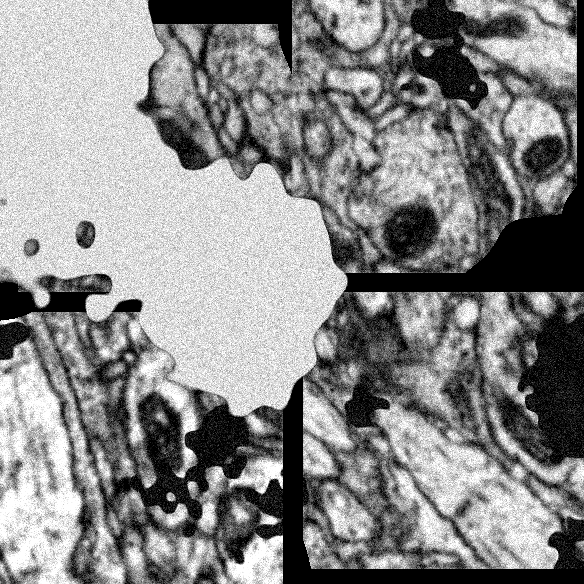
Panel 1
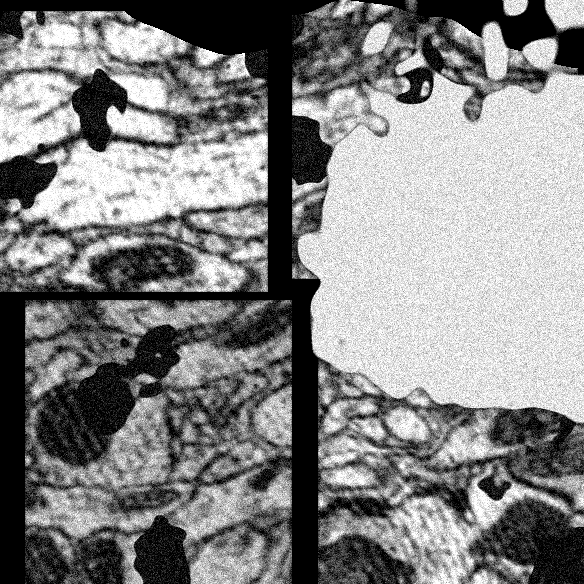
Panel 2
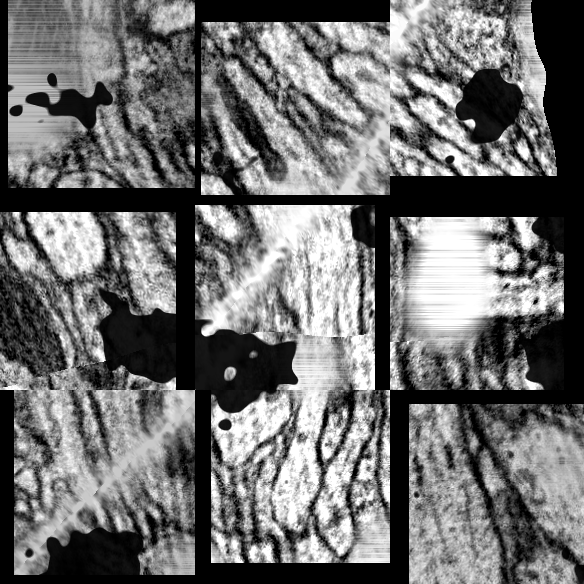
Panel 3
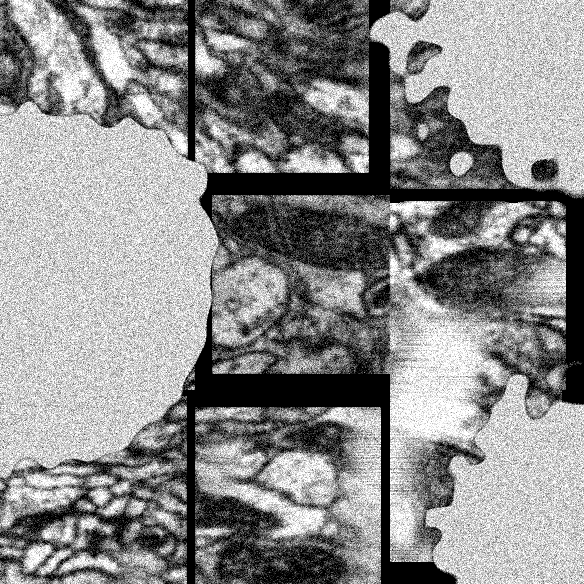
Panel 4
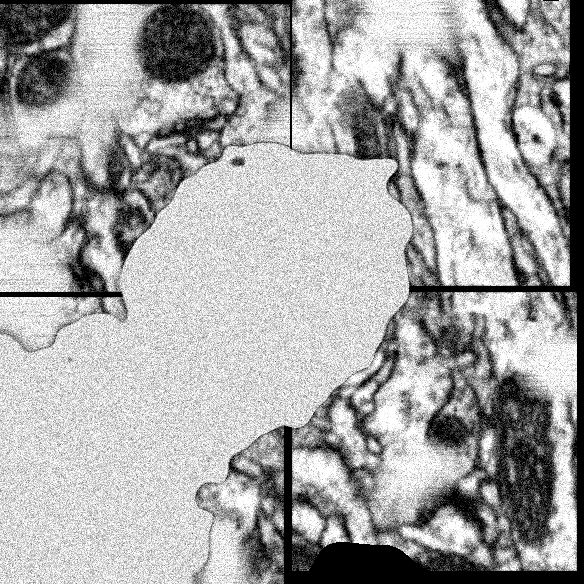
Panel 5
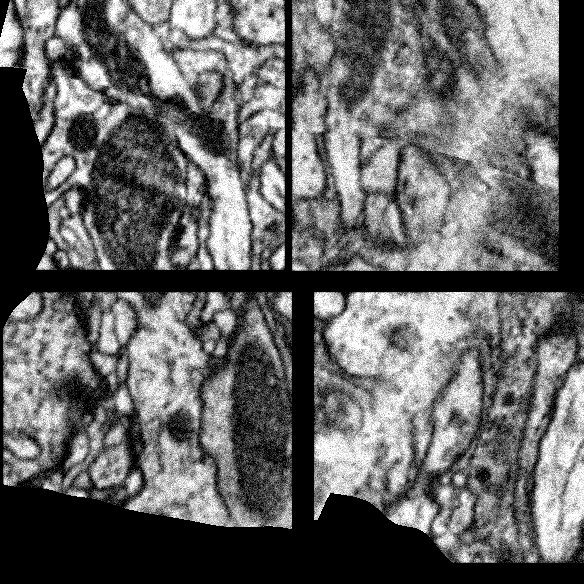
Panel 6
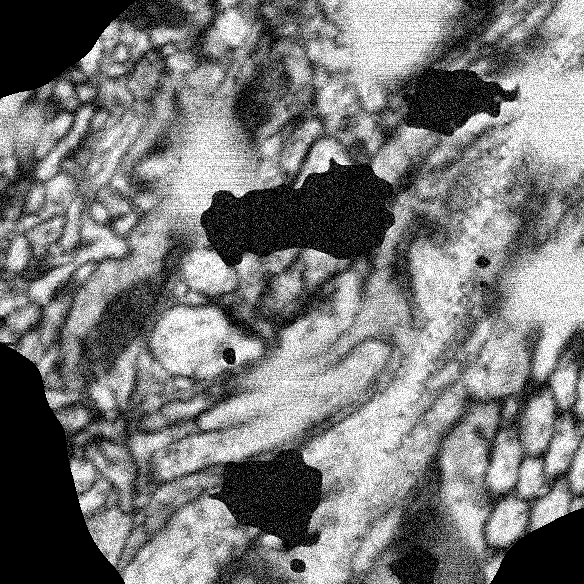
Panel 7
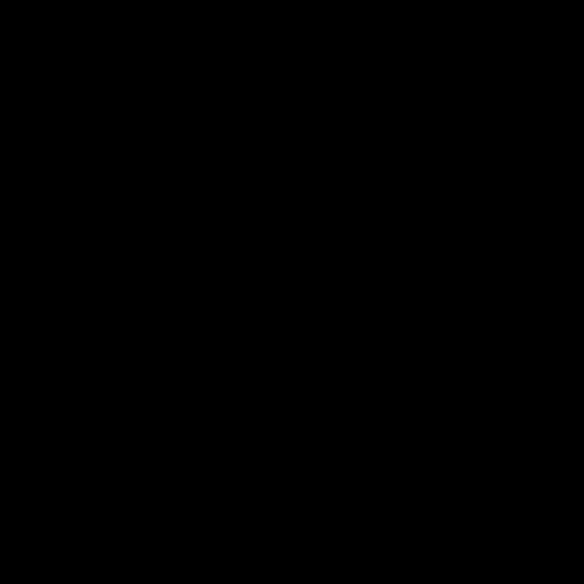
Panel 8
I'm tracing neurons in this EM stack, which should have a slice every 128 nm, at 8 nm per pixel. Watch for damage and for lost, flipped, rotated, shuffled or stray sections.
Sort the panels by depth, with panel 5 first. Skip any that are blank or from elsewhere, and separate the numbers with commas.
5, 2, 1, 6, 4, 7, 3

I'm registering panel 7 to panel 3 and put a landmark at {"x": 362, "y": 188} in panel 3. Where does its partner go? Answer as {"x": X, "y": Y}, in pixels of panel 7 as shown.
{"x": 483, "y": 341}

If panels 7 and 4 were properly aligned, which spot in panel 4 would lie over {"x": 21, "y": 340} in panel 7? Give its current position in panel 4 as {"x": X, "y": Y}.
{"x": 173, "y": 579}

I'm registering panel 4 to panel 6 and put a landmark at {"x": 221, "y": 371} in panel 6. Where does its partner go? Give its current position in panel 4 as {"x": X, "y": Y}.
{"x": 275, "y": 199}

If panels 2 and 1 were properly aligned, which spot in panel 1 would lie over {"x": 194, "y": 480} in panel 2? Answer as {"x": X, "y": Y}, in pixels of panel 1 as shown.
{"x": 430, "y": 91}

